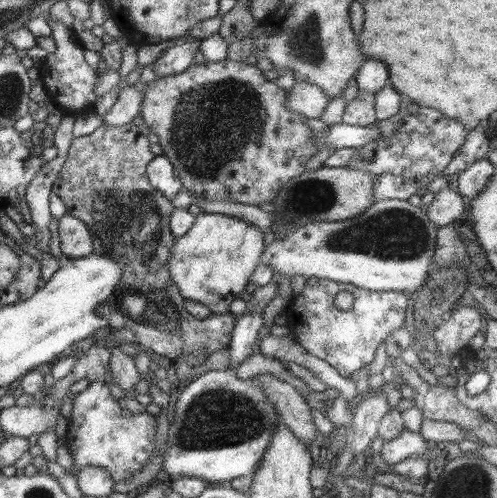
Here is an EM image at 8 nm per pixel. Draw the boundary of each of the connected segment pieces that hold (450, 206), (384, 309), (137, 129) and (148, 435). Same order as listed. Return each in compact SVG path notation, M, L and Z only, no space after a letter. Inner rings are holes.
M445 187L434 194L425 209L427 218L437 227L453 223L464 209L462 196L453 189Z
M310 276L303 291L293 296L286 308L286 326L307 354L329 364L341 377L349 378L373 361L377 345L384 343L385 338L404 324L406 302L403 291L370 292L352 284ZM341 290L354 296L351 310L341 311L333 307L333 294Z
M132 122L123 126L105 126L102 124L87 136L72 137L62 170L53 181L51 192L62 201L69 216L81 220L92 236L92 253L108 254L124 264L110 300L105 304L107 314L125 316L119 326L113 329L121 333L131 332L134 344L149 354L157 354L169 361L182 359L187 355L201 354L207 358L211 353L224 348L231 340L234 318L231 313L219 314L210 319L197 321L183 306L177 286L168 273L170 248L174 245L169 228L173 206L168 199L157 195L149 184L146 175L147 163L154 157L149 151L147 134L150 130L145 123L135 125Z
M104 381L89 383L71 401L70 417L67 419L64 444L72 456L72 465L66 474L76 474L86 466L104 468L111 480L127 480L141 470L144 462L154 453L156 432L155 416L145 413L129 413L121 409L117 400L109 395Z

